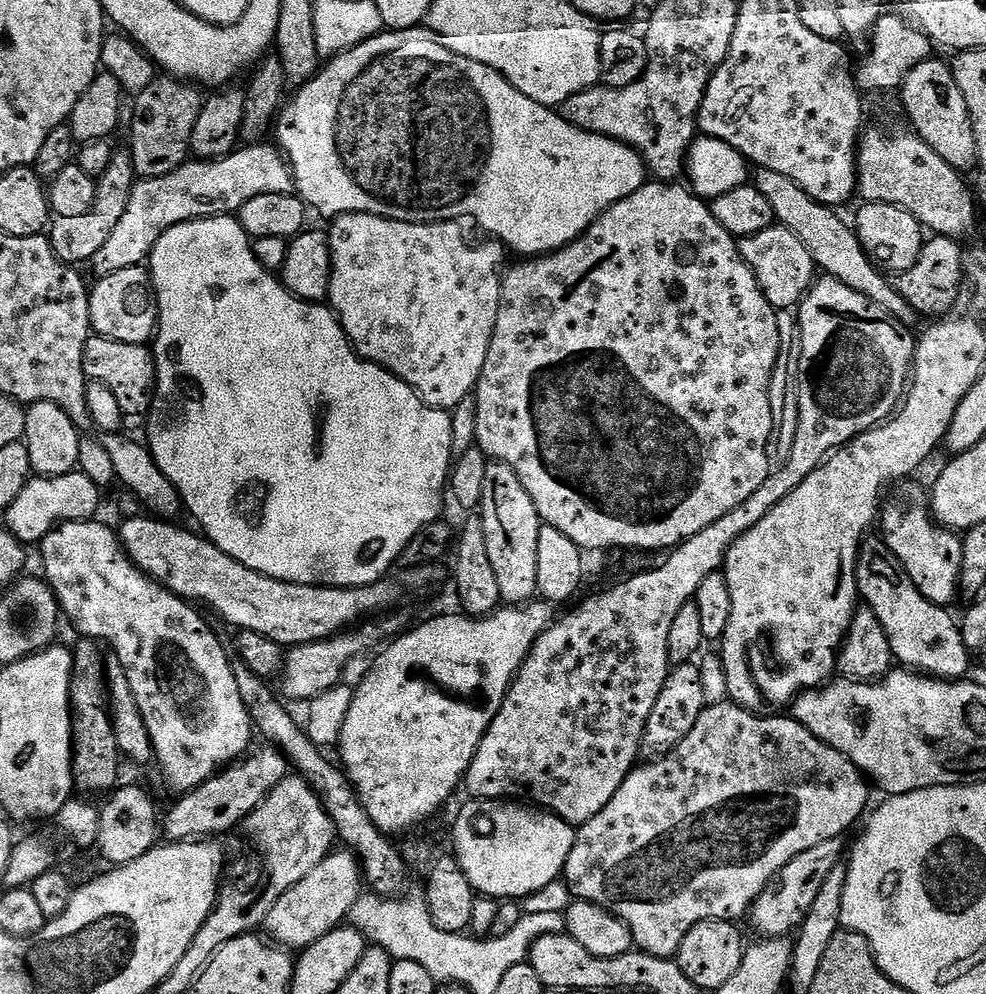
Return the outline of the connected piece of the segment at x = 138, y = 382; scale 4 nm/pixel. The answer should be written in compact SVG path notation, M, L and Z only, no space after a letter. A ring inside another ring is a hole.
M95 334L89 335L84 351L84 375L88 377L91 383L106 386L114 393L118 407L122 409L125 429L143 429L145 427L148 412L152 409L152 395L156 393L156 358L151 347L108 340L105 336Z

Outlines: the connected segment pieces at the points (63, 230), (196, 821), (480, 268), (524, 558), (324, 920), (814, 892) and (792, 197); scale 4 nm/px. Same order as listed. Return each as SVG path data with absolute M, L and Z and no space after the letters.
M124 150L120 153L117 151L98 176L98 198L92 203L92 207L84 214L56 216L51 221L46 235L52 243L56 257L73 266L87 265L98 254L98 250L106 246L106 238L114 234L114 226L118 226L118 221L122 218L126 202L132 193L133 183L134 169L131 155Z
M263 747L257 752L249 751L236 763L228 765L206 782L202 782L202 786L183 793L177 799L180 801L165 816L163 813L163 839L174 844L204 842L209 838L220 838L216 836L230 831L231 828L239 829L251 812L290 774L288 759L276 748Z
M346 212L342 216L335 217L331 224L332 228L327 229L328 245L332 251L332 277L327 303L340 319L342 330L347 334L353 350L358 353L360 359L369 360L370 363L386 369L402 382L406 382L415 390L421 402L430 408L451 410L458 406L458 402L469 399L476 391L476 383L482 374L482 366L486 366L486 354L490 350L490 338L494 334L494 326L498 318L502 283L500 263L503 262L504 256L506 257L504 245L499 242L480 244L477 248L472 244L468 245L468 240L460 229L463 227L451 221L440 221L437 224L411 224L382 218L369 212Z
M492 462L488 465L478 515L484 521L486 554L490 554L490 566L494 566L494 578L498 578L501 601L508 606L529 603L537 595L538 534L542 521L515 474L502 464Z
M336 850L329 854L322 863L314 866L314 870L310 870L310 874L306 874L306 878L302 878L302 882L298 882L298 886L286 890L286 894L274 902L262 928L273 936L271 939L279 947L285 950L309 948L318 942L318 938L333 932L347 921L354 902L358 902L362 895L362 873L359 860L351 851L340 851L344 852Z
M840 838L827 840L806 850L806 854L798 854L798 858L788 862L780 871L779 876L770 881L766 890L752 903L750 909L750 921L752 920L753 926L760 931L761 937L784 938L799 929L810 906L814 906L814 898L818 898L822 886L826 883L826 878L830 878L830 870L841 867L846 856L844 842Z
M759 169L754 176L754 186L763 194L766 202L770 203L770 208L776 216L775 221L799 238L823 275L842 282L850 290L860 292L867 300L874 302L889 314L909 311L908 304L898 295L889 277L882 274L881 269L864 253L864 247L856 237L855 229L838 218L833 209L810 198L793 180L782 174L774 174L774 170Z

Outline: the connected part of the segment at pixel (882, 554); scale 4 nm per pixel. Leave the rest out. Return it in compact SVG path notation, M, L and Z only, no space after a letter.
M869 539L860 549L860 557L856 560L856 591L859 599L867 607L874 610L878 622L882 624L882 630L886 630L890 650L897 661L900 660L905 669L915 670L920 674L927 674L929 677L937 680L947 680L949 682L959 681L967 677L968 673L968 656L970 649L964 645L964 639L960 633L959 623L954 619L951 620L945 609L937 607L926 598L912 585L912 579L904 573L904 569L899 560L884 547L879 539Z

